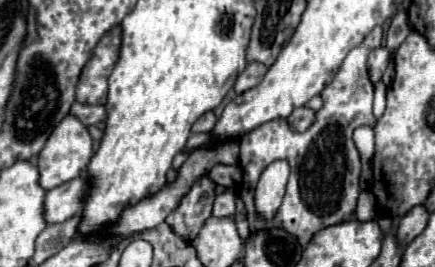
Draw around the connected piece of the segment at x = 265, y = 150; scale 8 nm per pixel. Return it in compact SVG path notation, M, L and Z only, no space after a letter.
M376 26L360 46L350 50L346 60L342 62L338 74L322 92L324 106L316 112L316 122L306 132L294 132L286 124L286 120L274 120L258 126L250 134L240 140L240 168L244 172L240 196L248 210L250 230L262 228L262 218L254 206L254 190L262 170L274 160L288 160L292 172L286 188L284 202L272 218L272 224L282 226L286 232L298 238L302 246L310 242L310 238L328 226L336 226L348 220L356 210L356 200L362 192L360 174L362 174L362 158L352 140L352 132L358 126L374 126L372 100L374 100L374 84L366 74L366 56L374 48L382 46L382 28Z

